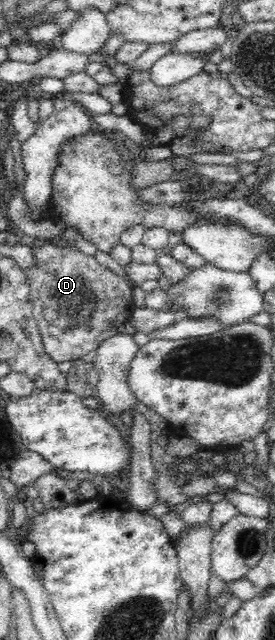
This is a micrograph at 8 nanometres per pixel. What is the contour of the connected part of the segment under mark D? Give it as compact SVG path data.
M49 241L38 242L32 246L31 252L34 256L34 263L29 267L28 271L28 283L30 284L30 296L33 304L33 317L38 322L38 327L42 336L42 343L44 344L44 351L52 360L60 363L61 361L68 361L74 359L80 359L86 353L94 352L95 349L100 345L100 337L104 331L108 329L115 329L121 325L125 325L129 318L133 314L133 300L132 300L132 289L130 285L123 280L120 276L113 272L107 266L101 265L94 256L86 255L80 252L77 248L70 247L56 247L51 245Z

